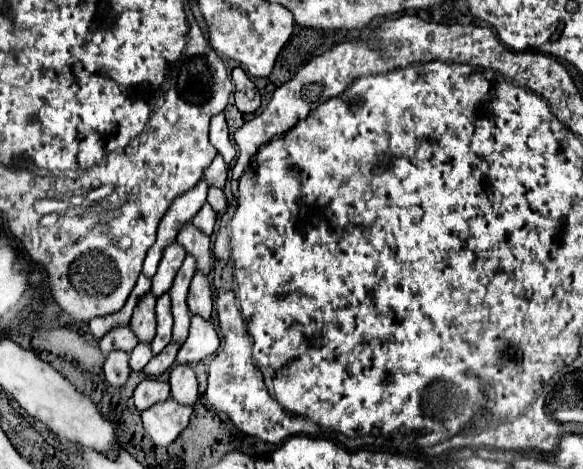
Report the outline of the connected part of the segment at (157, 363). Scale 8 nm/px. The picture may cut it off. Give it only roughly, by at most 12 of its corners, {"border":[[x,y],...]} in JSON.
{"border":[[179,344],[165,350],[143,368],[147,376],[161,376],[175,364]]}

